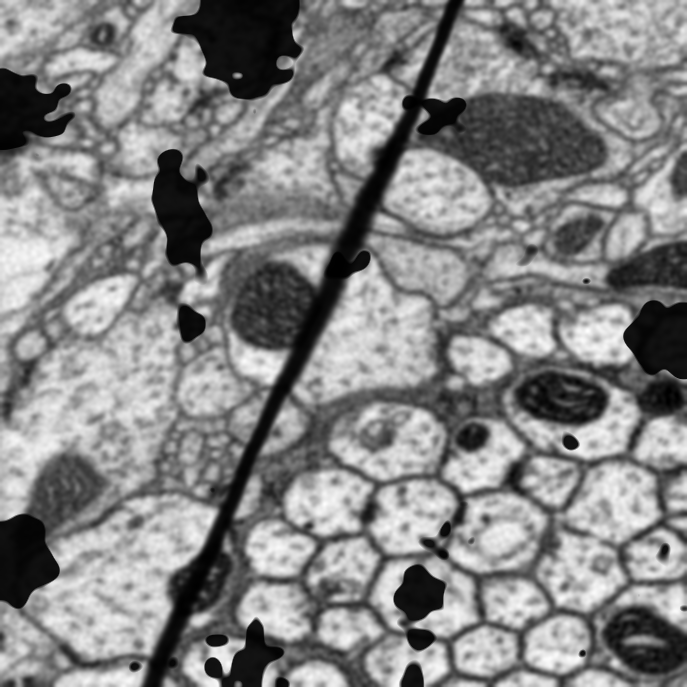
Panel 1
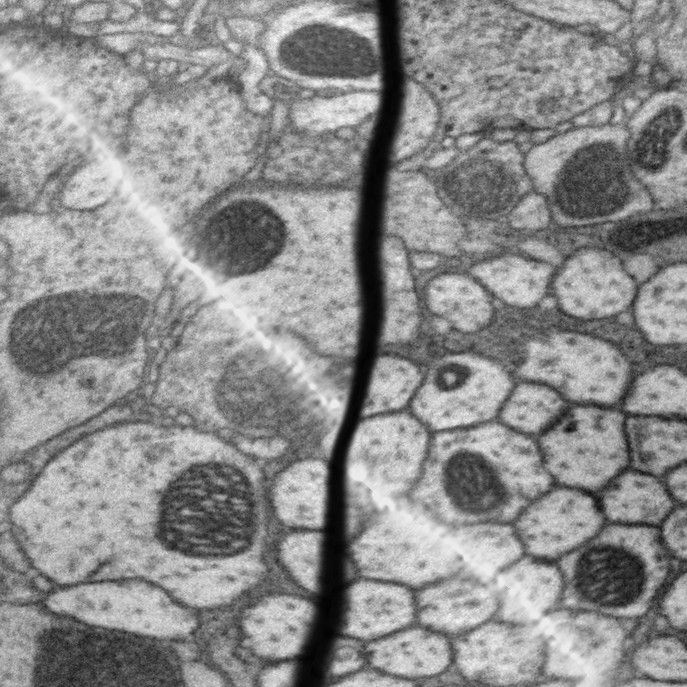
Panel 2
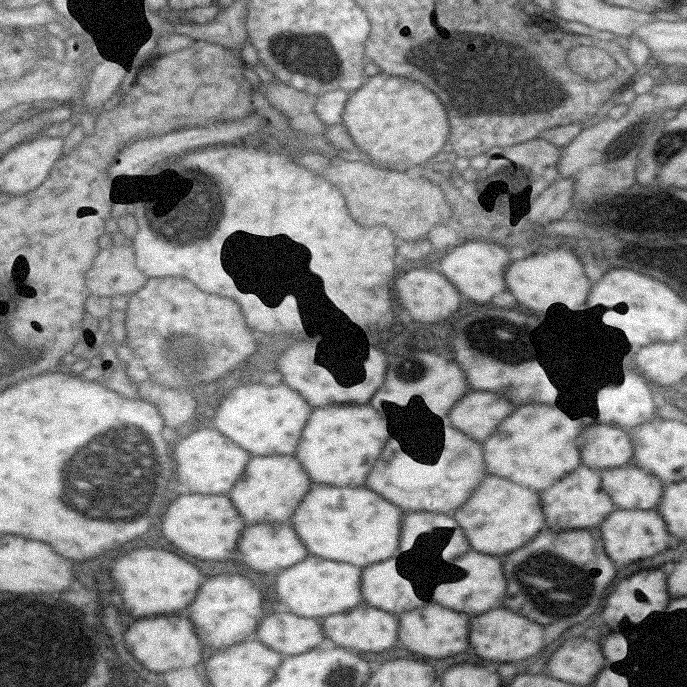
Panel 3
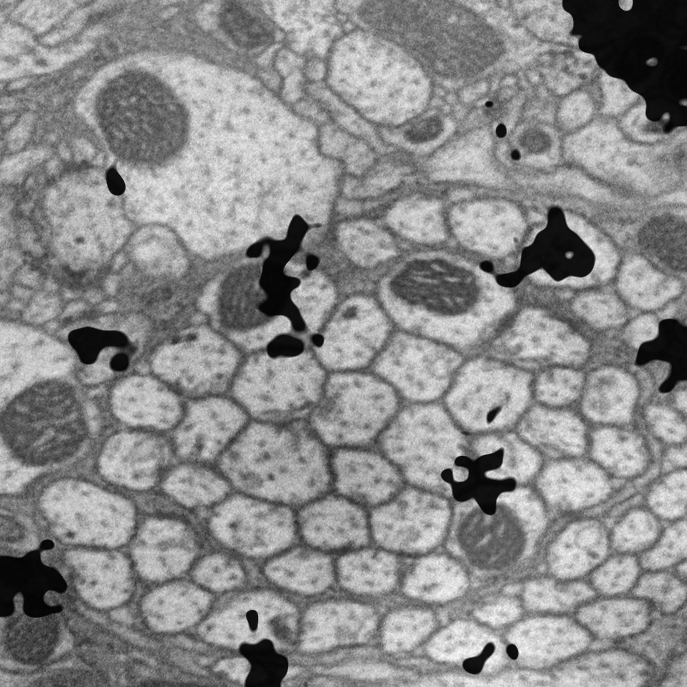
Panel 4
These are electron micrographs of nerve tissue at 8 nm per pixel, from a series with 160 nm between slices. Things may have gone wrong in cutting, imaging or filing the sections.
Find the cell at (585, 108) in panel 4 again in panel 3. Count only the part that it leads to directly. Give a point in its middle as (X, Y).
(552, 205)

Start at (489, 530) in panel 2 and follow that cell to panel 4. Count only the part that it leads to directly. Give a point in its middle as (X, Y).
(366, 478)

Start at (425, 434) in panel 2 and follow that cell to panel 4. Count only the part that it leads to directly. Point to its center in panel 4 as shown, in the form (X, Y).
(283, 386)

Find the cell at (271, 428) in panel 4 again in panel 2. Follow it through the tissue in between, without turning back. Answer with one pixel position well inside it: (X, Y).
(411, 544)

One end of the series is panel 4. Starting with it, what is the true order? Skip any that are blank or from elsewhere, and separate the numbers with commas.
4, 1, 3, 2

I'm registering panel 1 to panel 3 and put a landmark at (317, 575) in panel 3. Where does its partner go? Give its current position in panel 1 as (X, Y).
(414, 657)

